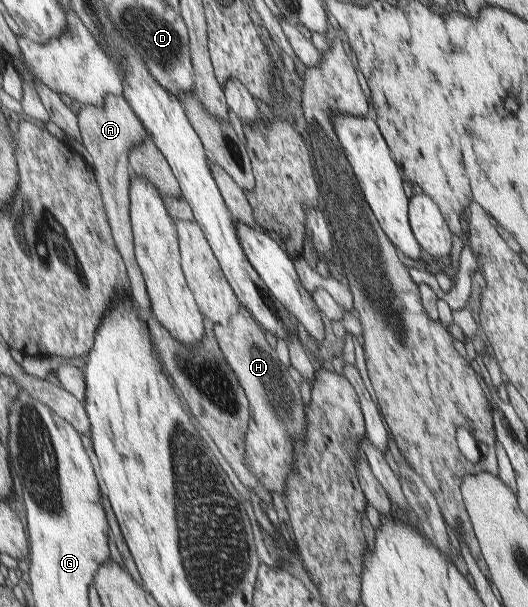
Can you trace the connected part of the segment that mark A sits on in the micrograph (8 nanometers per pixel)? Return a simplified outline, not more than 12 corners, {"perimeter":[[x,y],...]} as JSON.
{"perimeter":[[121,94],[81,105],[80,141],[92,158],[130,294],[154,315],[136,258],[128,154],[142,120]]}

